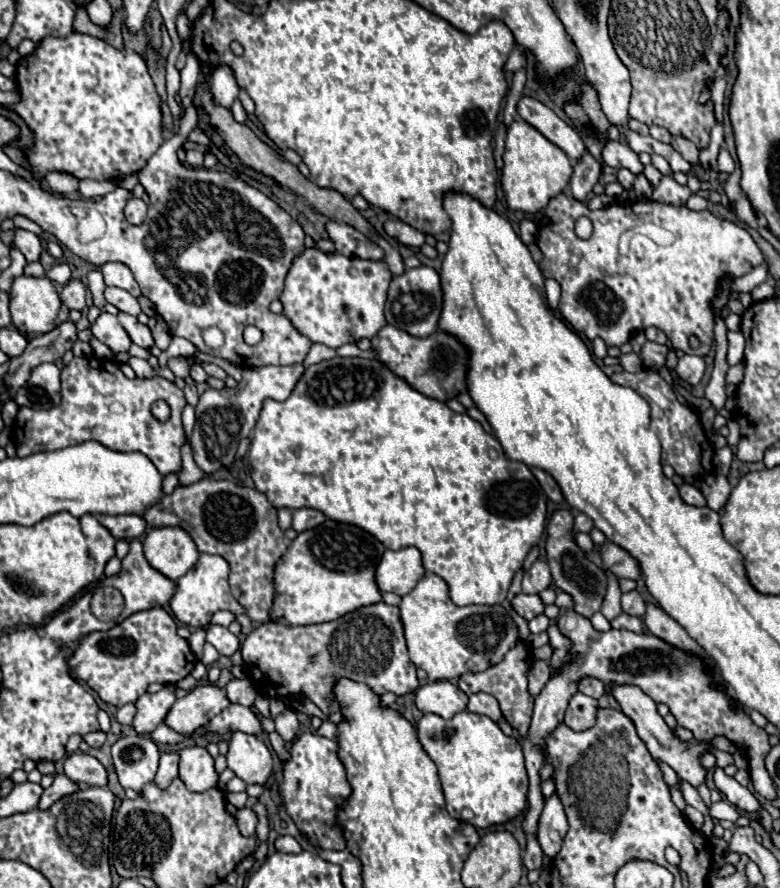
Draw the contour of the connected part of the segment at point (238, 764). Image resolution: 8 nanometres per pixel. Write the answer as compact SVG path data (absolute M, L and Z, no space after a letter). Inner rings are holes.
M232 733L228 745L228 767L246 783L246 785L264 785L272 775L274 759L262 739L246 733Z

